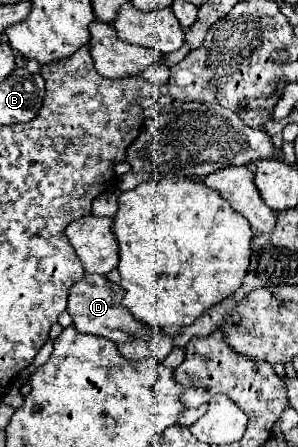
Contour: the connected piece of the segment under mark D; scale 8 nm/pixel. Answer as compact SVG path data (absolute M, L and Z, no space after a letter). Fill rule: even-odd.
M85 274L83 280L73 284L71 290L69 290L67 312L73 316L73 324L75 324L75 328L79 332L103 336L103 338L109 338L109 340L113 340L117 344L137 340L137 336L155 336L159 332L157 328L149 328L149 326L141 324L139 320L133 318L129 308L125 308L121 304L123 294L125 294L123 288L119 284L115 284L115 282L111 282L107 276Z

